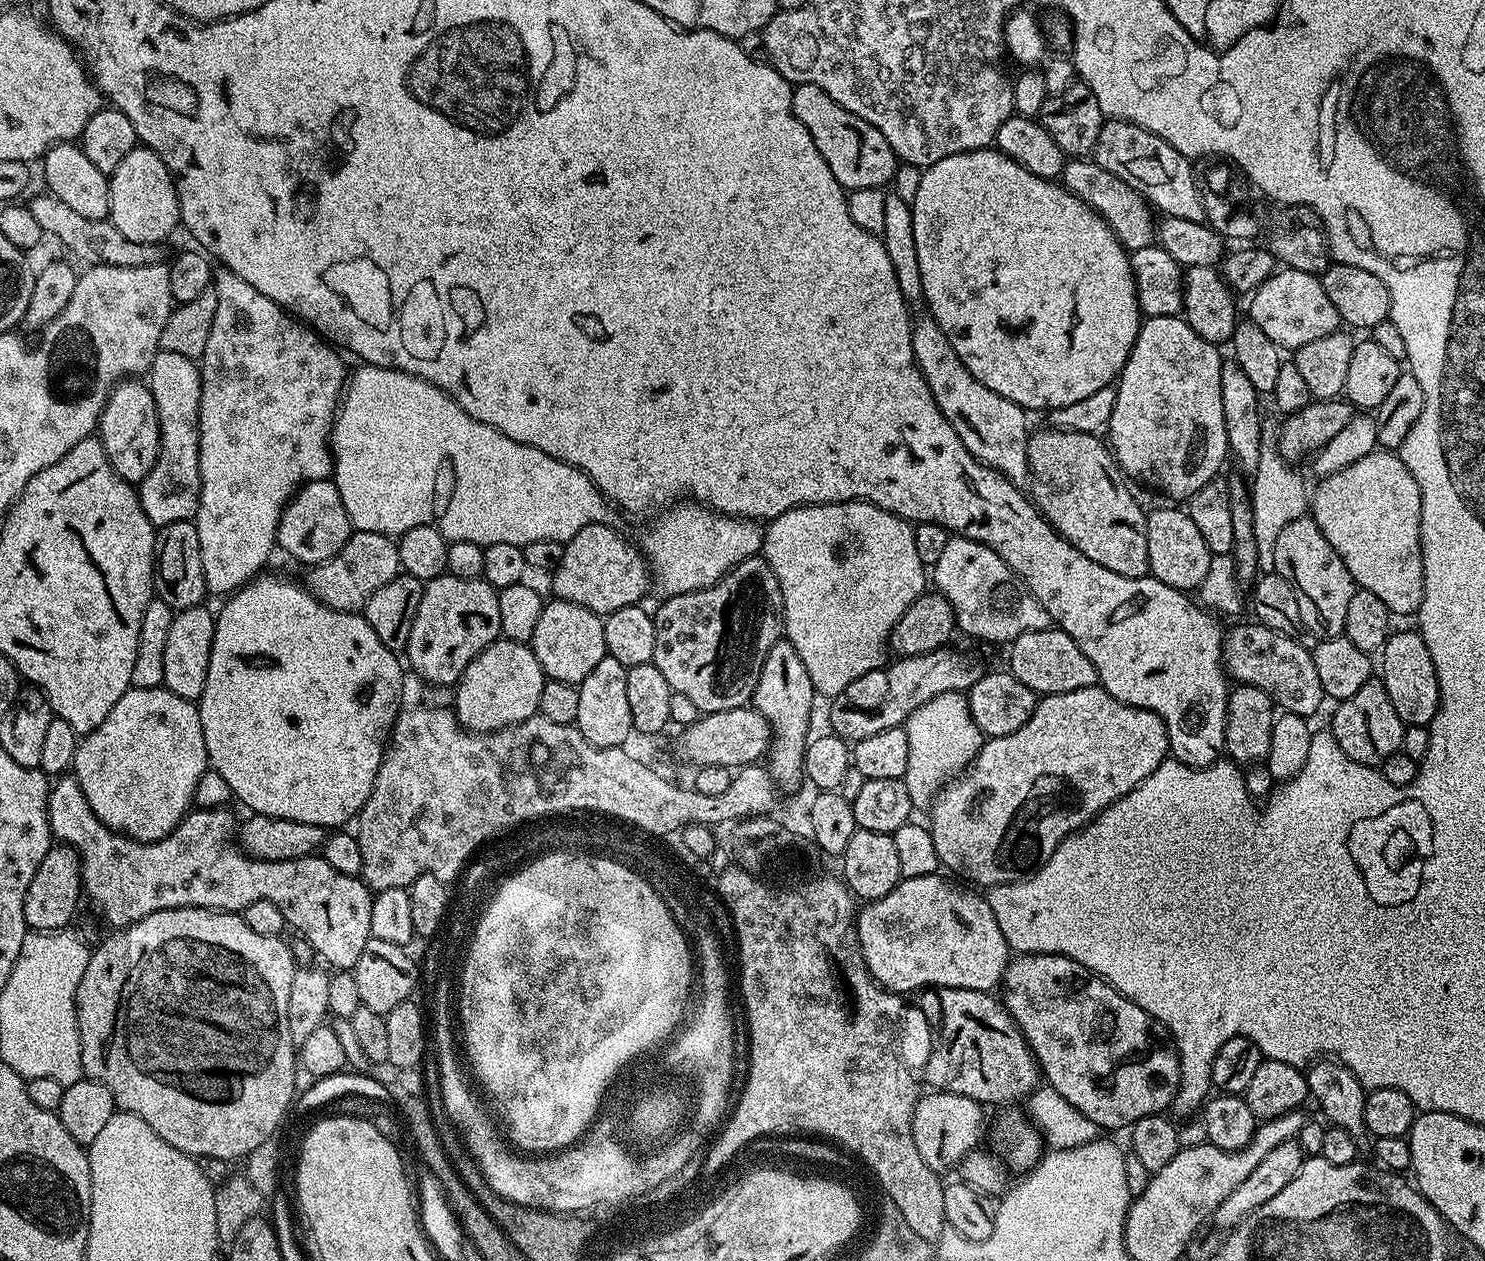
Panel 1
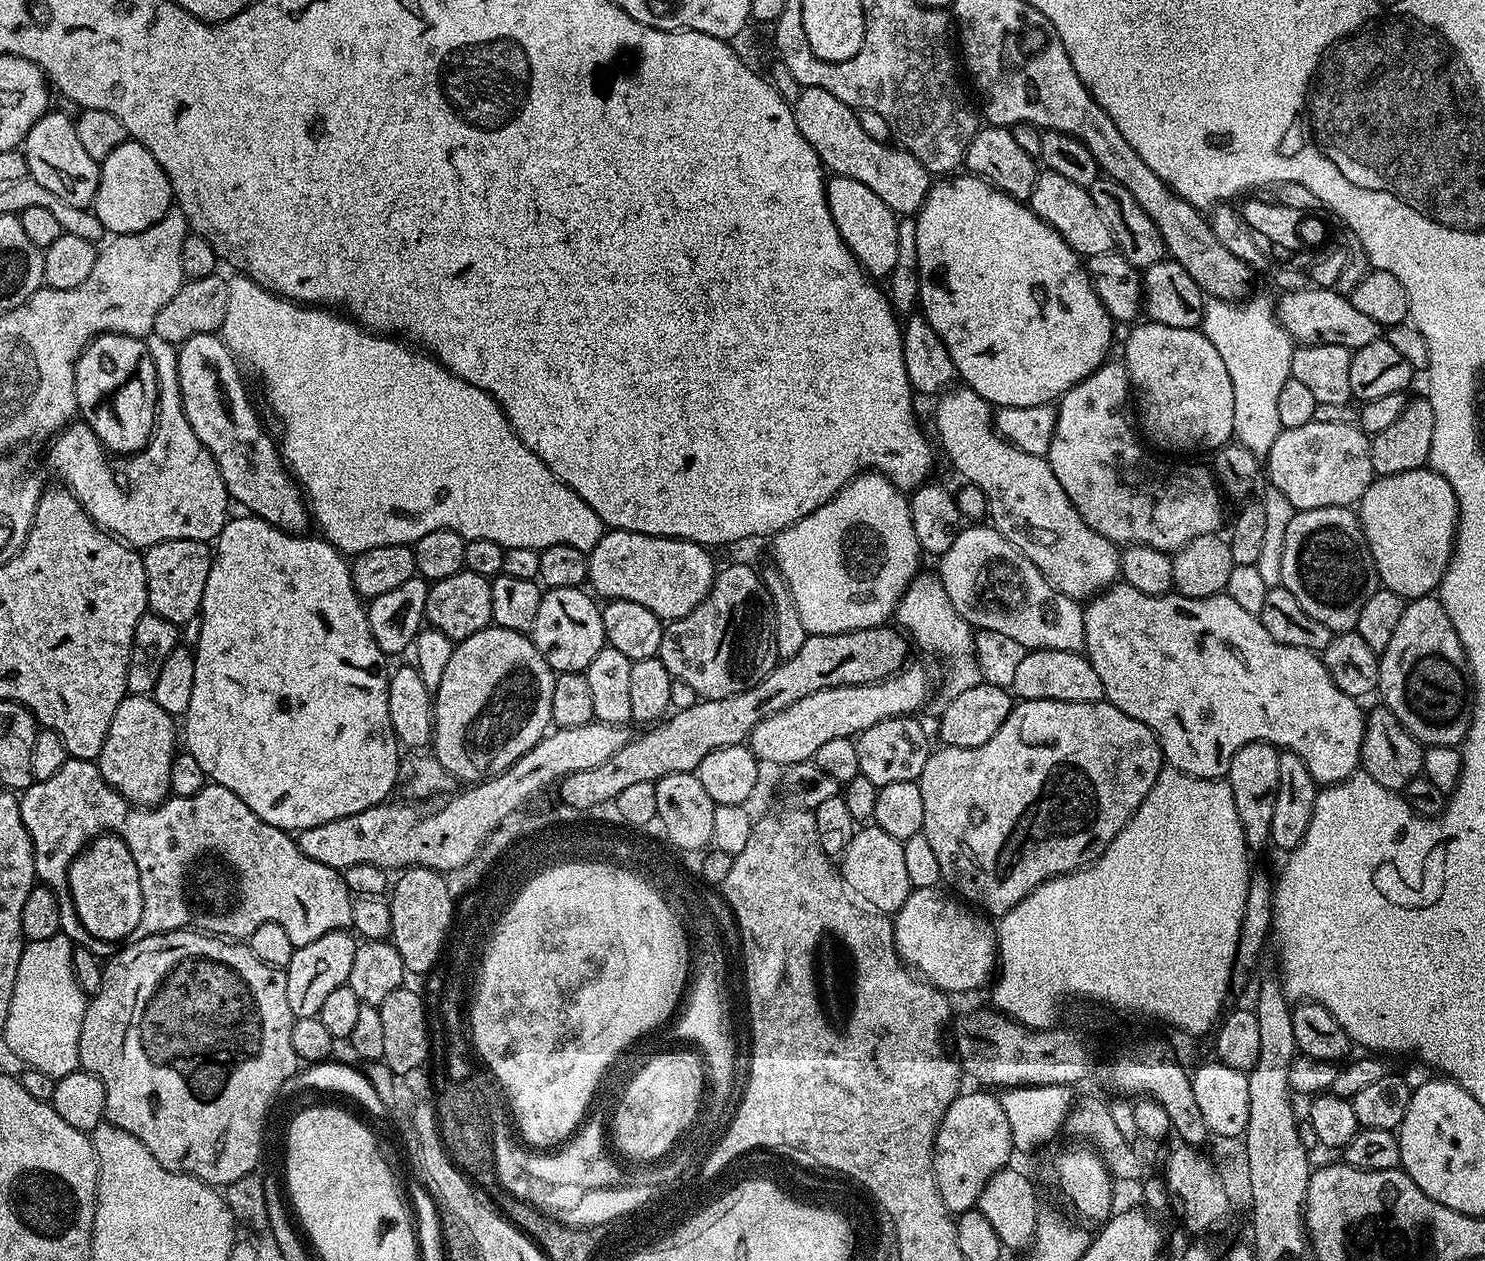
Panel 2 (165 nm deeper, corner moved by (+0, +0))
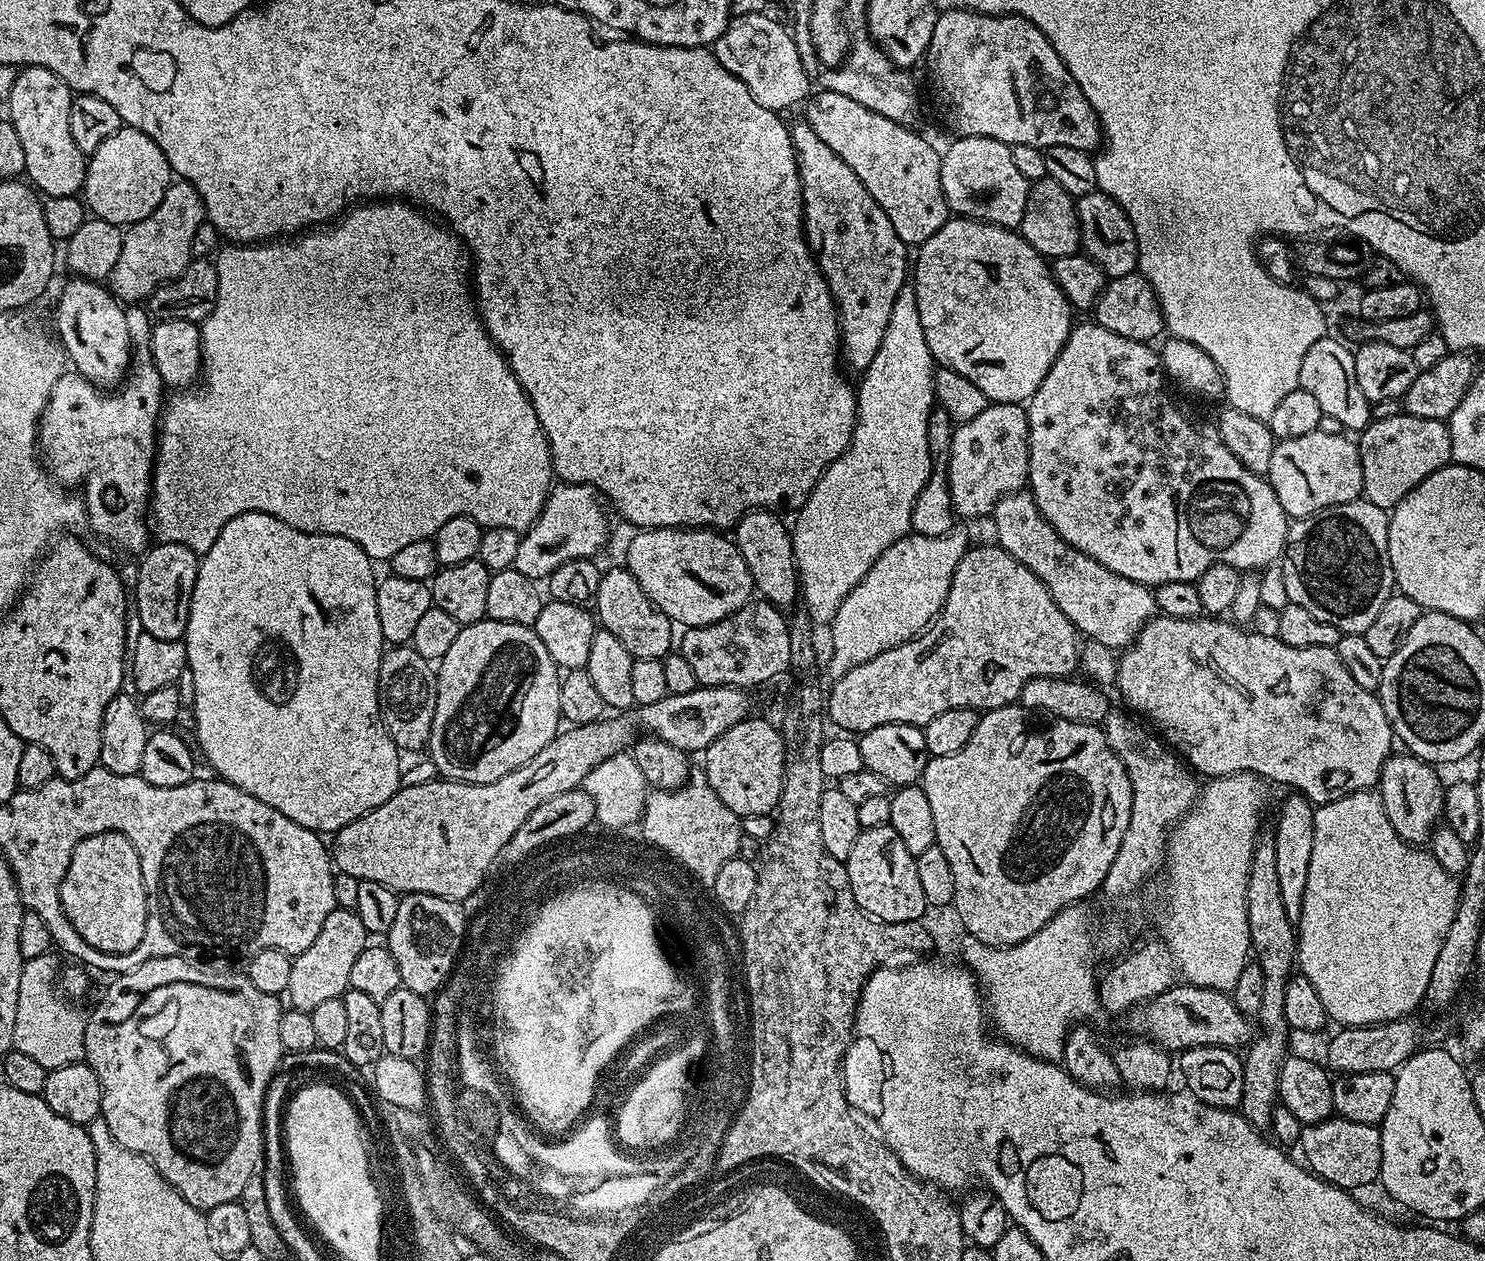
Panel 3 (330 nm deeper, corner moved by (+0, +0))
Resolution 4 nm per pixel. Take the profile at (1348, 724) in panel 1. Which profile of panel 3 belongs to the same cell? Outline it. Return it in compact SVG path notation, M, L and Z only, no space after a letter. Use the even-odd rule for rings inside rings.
M1393 754L1380 767L1378 791L1380 801L1390 818L1390 826L1410 845L1424 846L1431 841L1432 830L1441 823L1444 815L1444 789L1433 765L1411 754Z

